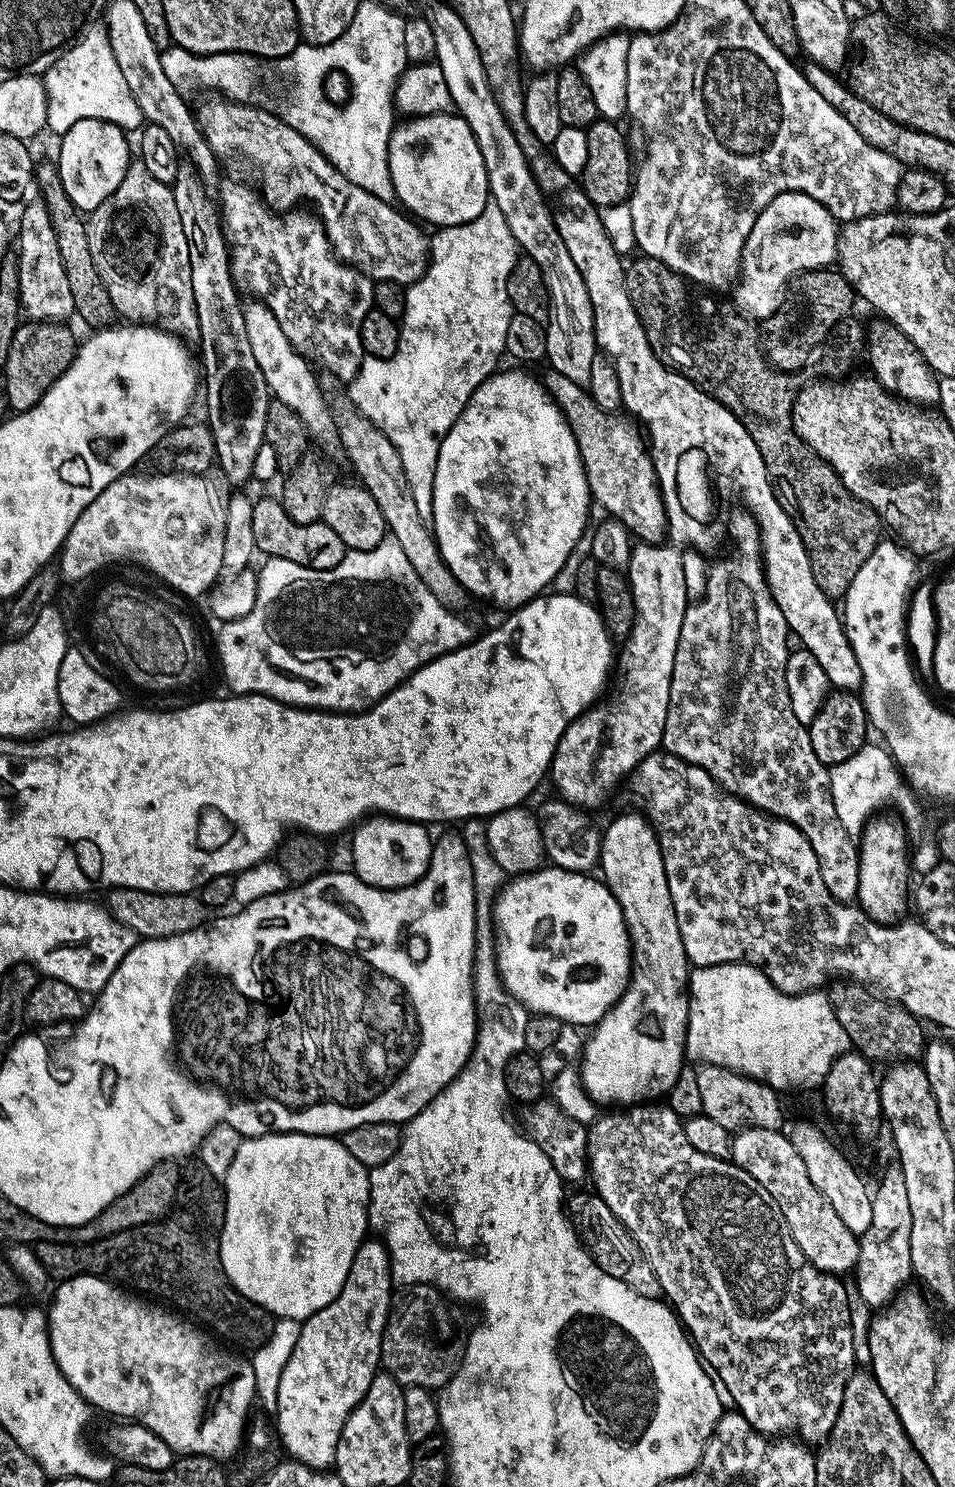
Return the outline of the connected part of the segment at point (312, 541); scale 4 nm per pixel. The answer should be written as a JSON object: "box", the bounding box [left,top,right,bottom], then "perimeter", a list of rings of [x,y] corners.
{"box":[256,498,346,571],"perimeter":[[[262,498],[256,504],[256,552],[265,557],[286,558],[290,562],[298,562],[298,566],[306,566],[310,570],[337,571],[346,555],[342,538],[330,530],[322,522],[319,524],[296,524],[286,514],[283,503],[279,499]]]}

